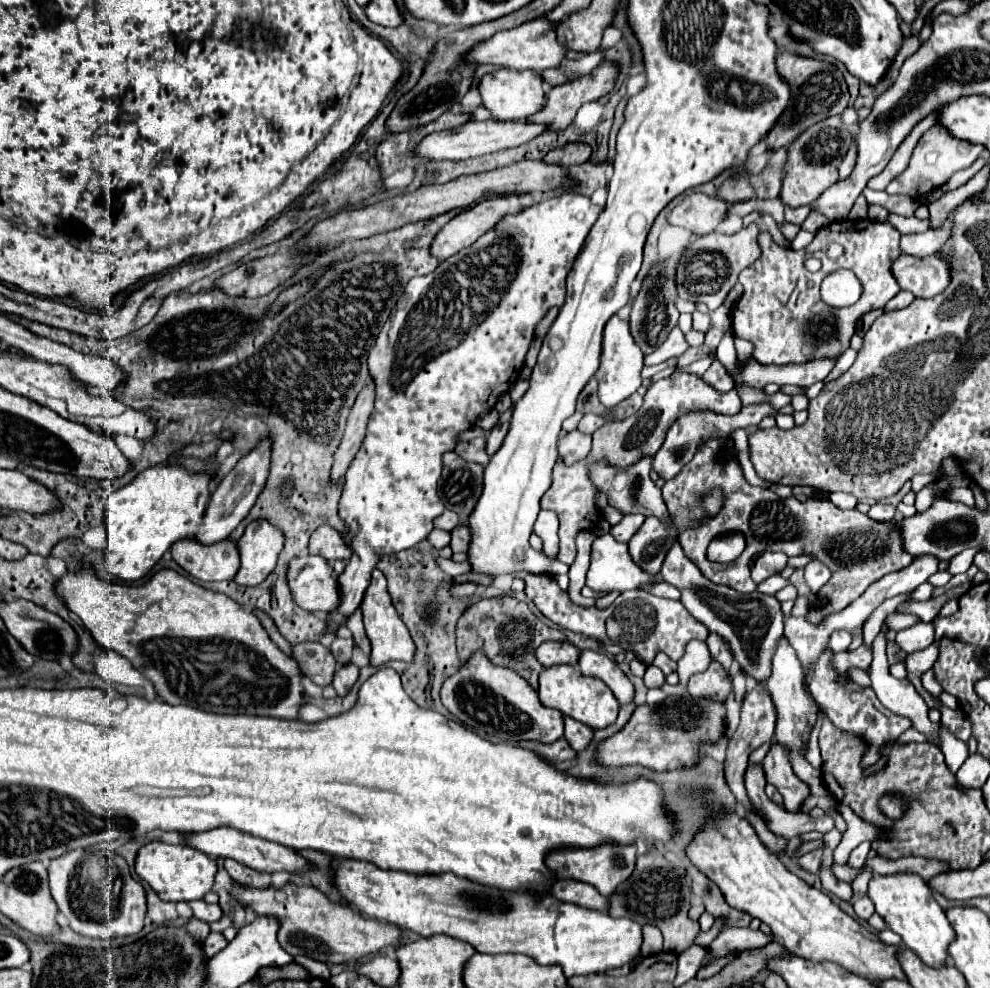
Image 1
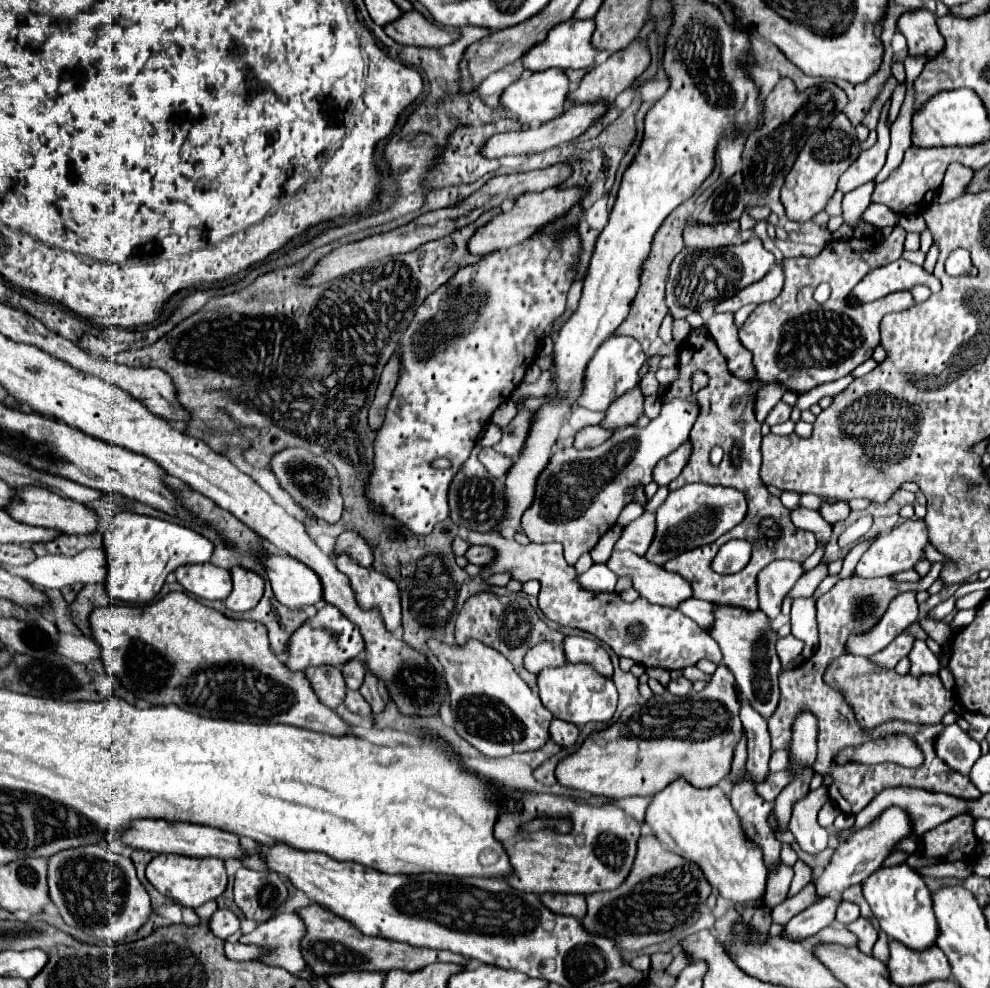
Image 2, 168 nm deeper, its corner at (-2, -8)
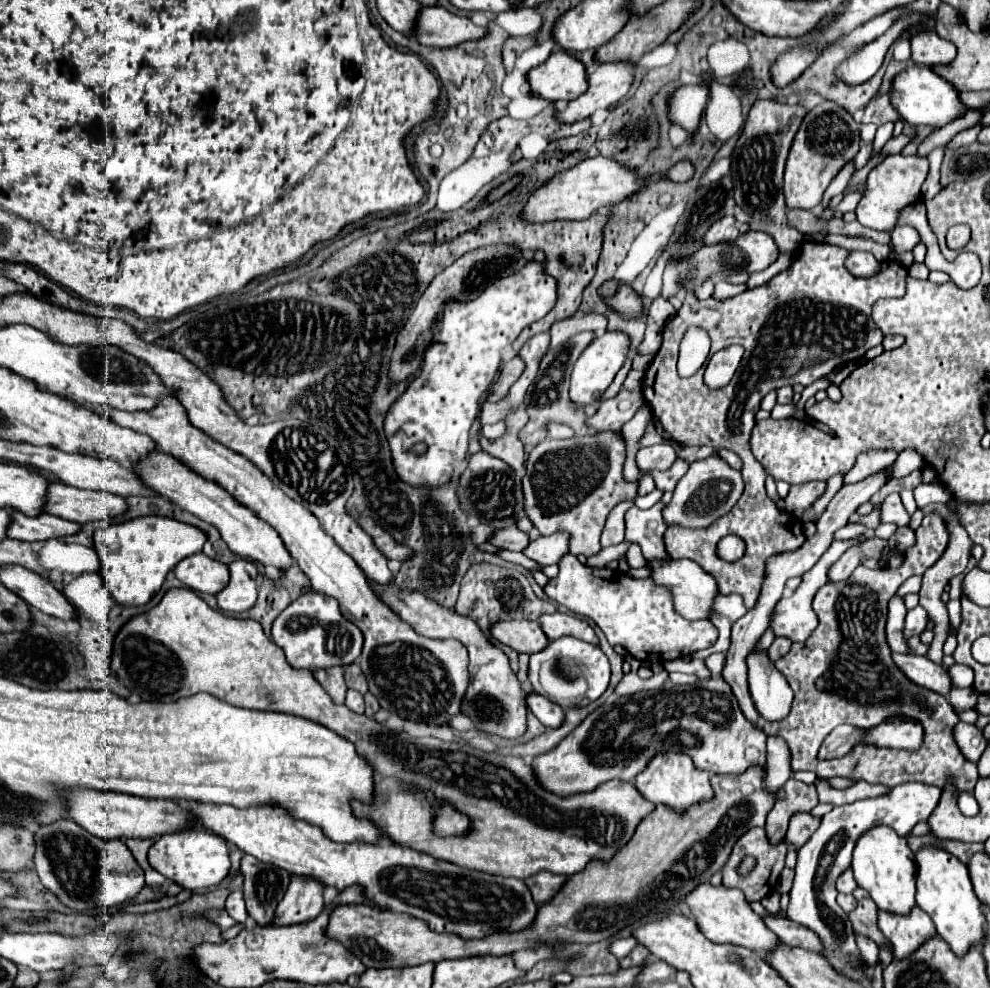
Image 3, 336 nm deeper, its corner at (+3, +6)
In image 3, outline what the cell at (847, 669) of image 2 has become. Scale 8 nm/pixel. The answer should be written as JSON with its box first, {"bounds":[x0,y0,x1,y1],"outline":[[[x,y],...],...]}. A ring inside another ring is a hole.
{"bounds":[892,654,950,696],"outline":[[[892,654],[894,664],[914,682],[916,686],[934,690],[942,696],[950,694],[950,676],[948,672],[940,666],[930,662],[926,656],[910,656],[910,654]]]}

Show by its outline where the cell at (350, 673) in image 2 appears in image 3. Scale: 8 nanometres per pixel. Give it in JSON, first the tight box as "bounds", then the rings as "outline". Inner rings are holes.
{"bounds":[344,662,368,694],"outline":[[[352,662],[352,666],[344,666],[344,680],[346,680],[348,688],[354,688],[360,694],[366,694],[368,684],[366,684],[366,678],[364,678],[358,662]]]}

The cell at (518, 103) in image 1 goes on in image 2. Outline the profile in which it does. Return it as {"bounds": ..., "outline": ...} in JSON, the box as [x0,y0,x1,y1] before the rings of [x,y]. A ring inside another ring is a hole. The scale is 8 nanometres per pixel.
{"bounds":[501,70,569,126],"outline":[[[543,70],[543,72],[533,72],[531,78],[521,78],[515,84],[511,84],[503,96],[501,96],[501,106],[517,118],[521,124],[527,126],[541,126],[565,112],[565,102],[569,96],[569,78],[565,76],[563,70]]]}

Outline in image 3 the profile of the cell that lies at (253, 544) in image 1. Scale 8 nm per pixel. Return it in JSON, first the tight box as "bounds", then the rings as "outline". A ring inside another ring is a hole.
{"bounds":[216,560,258,612],"outline":[[[234,560],[228,564],[230,568],[230,582],[228,586],[216,594],[218,606],[224,612],[244,612],[254,606],[258,586],[258,568],[250,560]]]}

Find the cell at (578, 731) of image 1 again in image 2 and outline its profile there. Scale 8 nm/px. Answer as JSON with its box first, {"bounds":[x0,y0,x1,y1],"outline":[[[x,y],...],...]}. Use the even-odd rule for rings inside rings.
{"bounds":[549,718,579,746],"outline":[[[553,718],[551,726],[549,726],[549,736],[557,746],[571,746],[571,744],[575,744],[575,740],[579,736],[579,728],[571,722]]]}

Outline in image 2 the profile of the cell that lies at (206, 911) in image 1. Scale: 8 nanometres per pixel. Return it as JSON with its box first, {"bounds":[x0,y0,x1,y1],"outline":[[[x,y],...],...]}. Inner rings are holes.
{"bounds":[209,910,239,940],"outline":[[[217,910],[211,916],[209,924],[211,924],[211,930],[215,932],[215,936],[219,936],[223,940],[239,930],[239,918],[231,910]]]}

